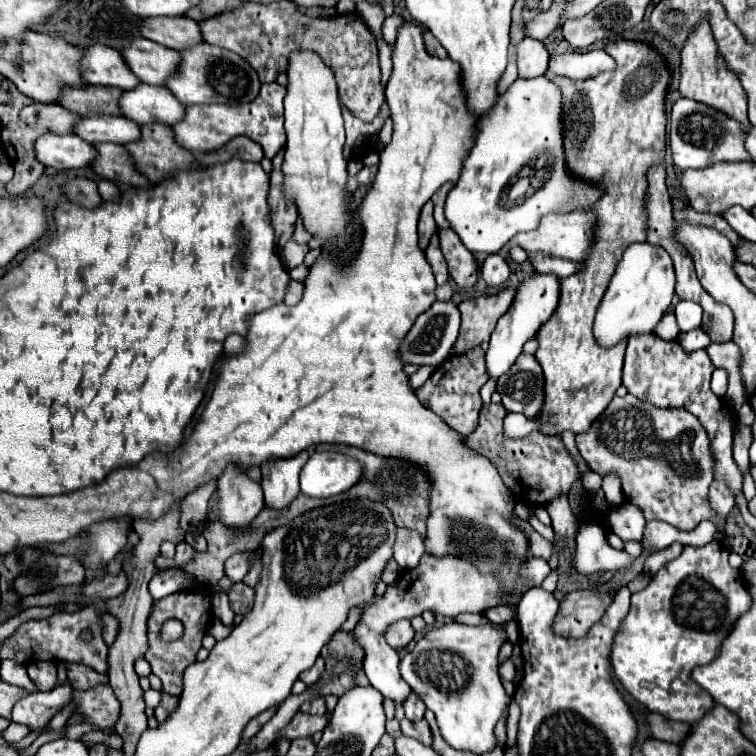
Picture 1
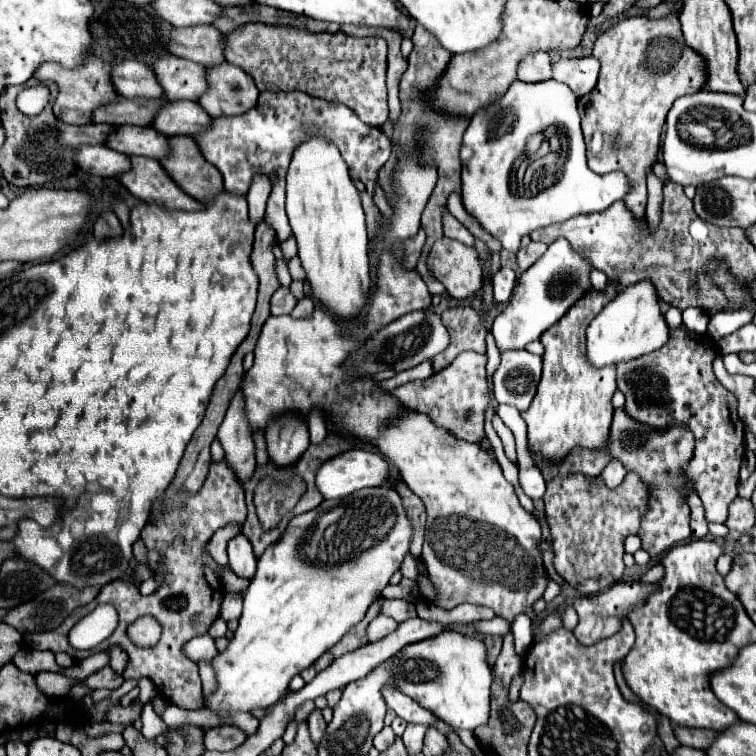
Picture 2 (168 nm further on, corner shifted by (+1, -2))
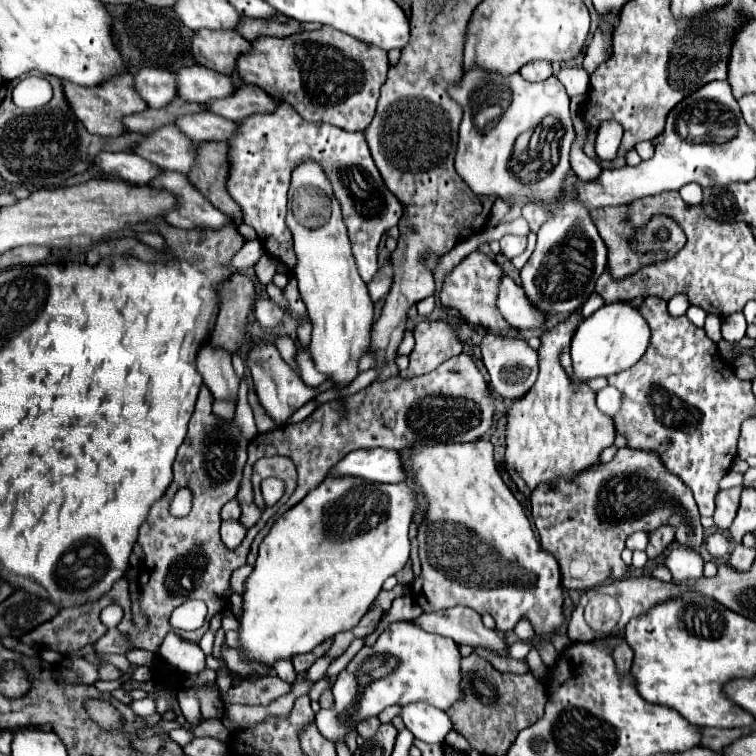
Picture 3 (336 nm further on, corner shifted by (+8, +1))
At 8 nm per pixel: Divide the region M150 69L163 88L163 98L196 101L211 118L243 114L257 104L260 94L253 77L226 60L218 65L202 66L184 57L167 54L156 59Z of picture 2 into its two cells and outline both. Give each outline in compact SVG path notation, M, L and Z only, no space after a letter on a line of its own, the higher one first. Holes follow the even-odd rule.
M167 54L156 59L150 69L163 88L163 98L169 100L196 101L208 88L205 66L184 57Z
M224 60L218 65L205 66L205 76L208 88L196 102L211 118L243 114L257 104L260 92L255 86L253 77L238 68L237 65L232 65Z

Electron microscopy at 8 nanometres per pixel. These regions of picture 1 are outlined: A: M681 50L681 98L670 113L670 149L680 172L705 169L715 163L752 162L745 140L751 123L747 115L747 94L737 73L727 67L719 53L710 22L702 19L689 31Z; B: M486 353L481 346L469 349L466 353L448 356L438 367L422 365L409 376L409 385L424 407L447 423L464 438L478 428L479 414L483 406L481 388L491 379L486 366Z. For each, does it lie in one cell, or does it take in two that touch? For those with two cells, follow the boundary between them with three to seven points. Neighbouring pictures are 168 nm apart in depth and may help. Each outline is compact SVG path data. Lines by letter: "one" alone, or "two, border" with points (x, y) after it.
A: two, border (681, 98), (693, 98), (699, 102), (717, 107), (733, 118), (736, 118), (747, 129)
B: two, border (434, 368), (429, 377), (414, 389)

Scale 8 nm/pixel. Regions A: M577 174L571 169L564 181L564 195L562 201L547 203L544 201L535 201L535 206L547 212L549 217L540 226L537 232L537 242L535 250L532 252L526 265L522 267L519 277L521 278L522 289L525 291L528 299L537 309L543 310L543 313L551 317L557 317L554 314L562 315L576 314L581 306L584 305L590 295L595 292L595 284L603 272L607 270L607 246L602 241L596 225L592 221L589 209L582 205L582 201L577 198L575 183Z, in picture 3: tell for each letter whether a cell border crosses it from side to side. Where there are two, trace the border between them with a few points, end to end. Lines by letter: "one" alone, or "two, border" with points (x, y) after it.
A: one

